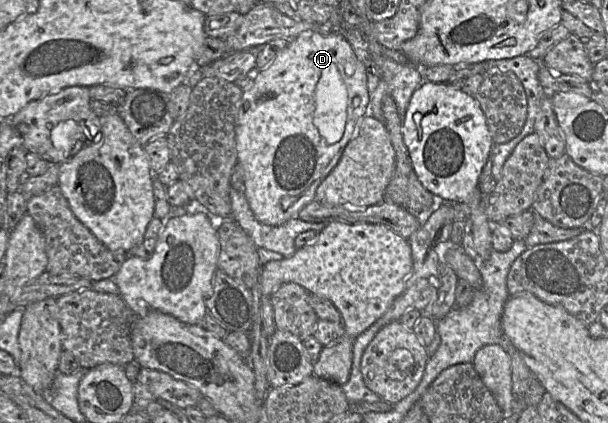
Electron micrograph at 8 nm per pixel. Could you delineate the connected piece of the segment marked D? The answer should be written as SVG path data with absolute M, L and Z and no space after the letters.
M317 28L291 39L270 65L259 72L252 87L243 91L240 101L237 160L243 169L244 195L255 217L270 226L297 219L300 210L314 201L318 186L337 165L360 121L369 112L365 66L342 33Z

